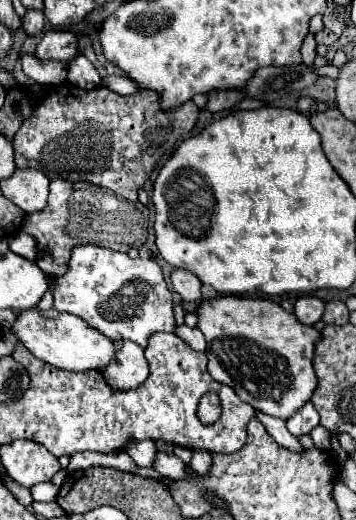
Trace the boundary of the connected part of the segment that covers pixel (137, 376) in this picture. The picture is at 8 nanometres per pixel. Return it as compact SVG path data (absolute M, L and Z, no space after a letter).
M124 341L118 345L114 359L104 369L104 379L114 389L134 389L140 387L148 377L148 363L144 357L144 349L134 345L132 341Z

